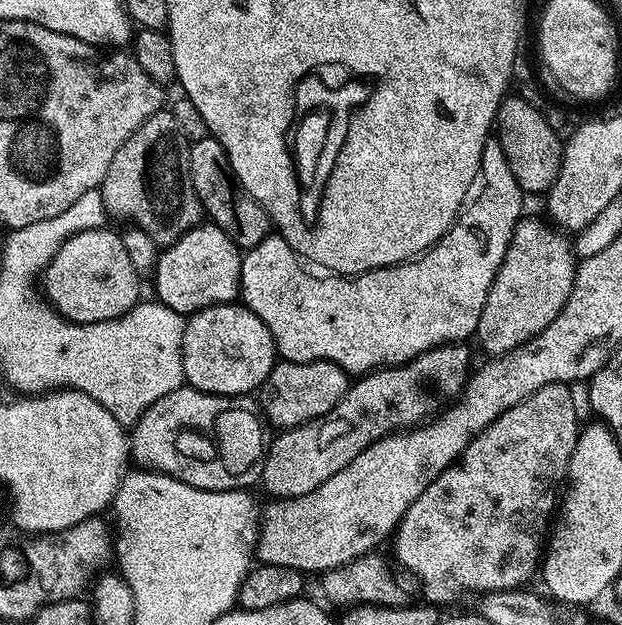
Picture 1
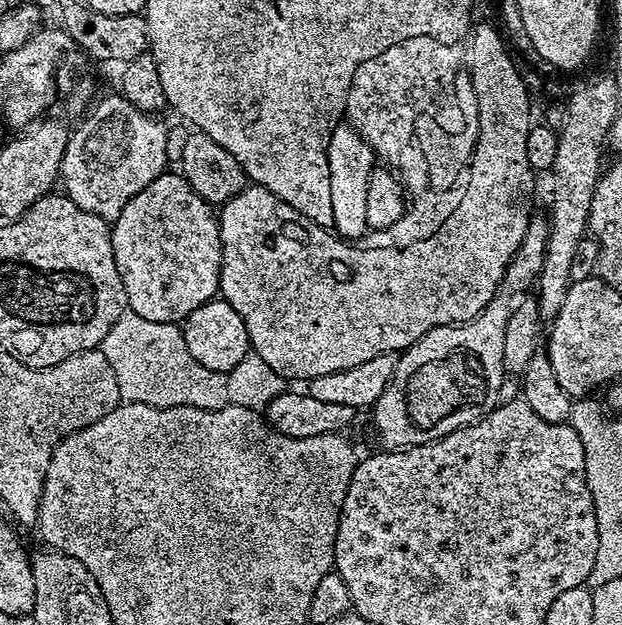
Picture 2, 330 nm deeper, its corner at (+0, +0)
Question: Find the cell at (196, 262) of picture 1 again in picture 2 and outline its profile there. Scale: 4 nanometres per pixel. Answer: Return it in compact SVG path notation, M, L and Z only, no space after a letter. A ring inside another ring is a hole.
M172 170L164 171L158 178L154 178L154 182L150 182L150 186L146 186L138 194L134 194L134 198L130 198L130 202L126 202L126 210L122 210L122 214L118 214L118 218L111 225L111 229L114 262L118 266L118 274L122 278L122 286L126 290L127 311L138 314L138 318L146 318L150 322L180 324L190 314L194 314L194 310L198 310L198 306L202 306L207 300L213 299L220 291L220 222L213 205L207 204L188 185L184 175L173 172Z

